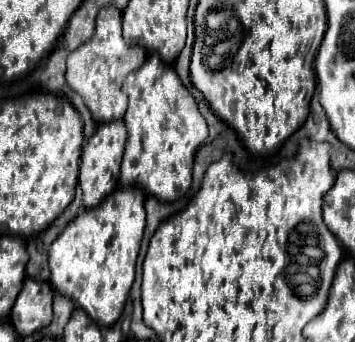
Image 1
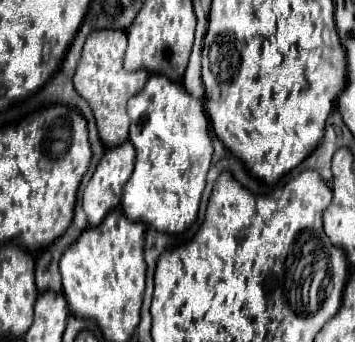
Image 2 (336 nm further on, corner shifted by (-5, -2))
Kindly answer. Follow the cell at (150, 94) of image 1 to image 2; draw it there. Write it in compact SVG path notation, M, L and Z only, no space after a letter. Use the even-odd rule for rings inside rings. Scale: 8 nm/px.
M151 74L145 88L129 100L127 114L131 118L129 142L137 150L137 160L123 188L123 212L129 220L149 224L159 232L183 232L197 218L213 156L205 104L193 98L181 82L165 78L163 74Z

